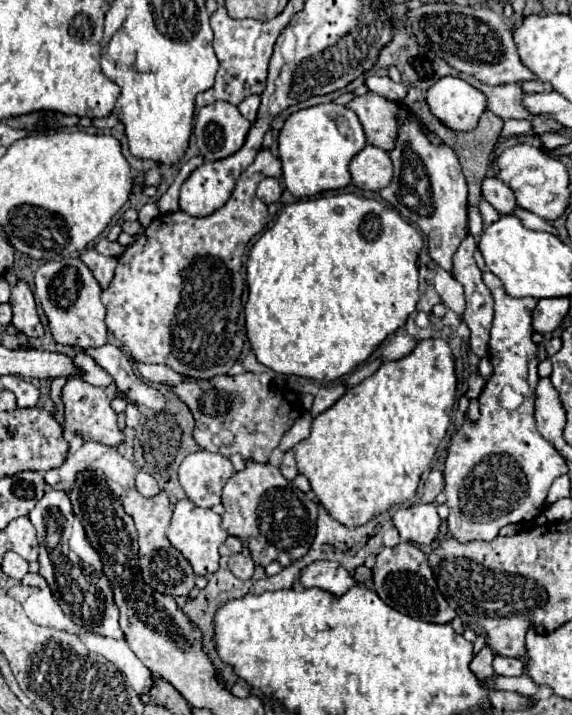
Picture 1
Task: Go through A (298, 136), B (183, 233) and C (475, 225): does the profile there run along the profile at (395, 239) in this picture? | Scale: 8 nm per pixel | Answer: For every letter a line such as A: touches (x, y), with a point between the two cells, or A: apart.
A: touches (308, 197)
B: touches (245, 256)
C: apart

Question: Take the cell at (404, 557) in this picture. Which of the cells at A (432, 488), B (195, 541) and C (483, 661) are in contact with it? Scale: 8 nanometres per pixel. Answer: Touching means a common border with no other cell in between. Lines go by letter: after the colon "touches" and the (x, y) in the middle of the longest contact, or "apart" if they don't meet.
A: apart
B: apart
C: apart

